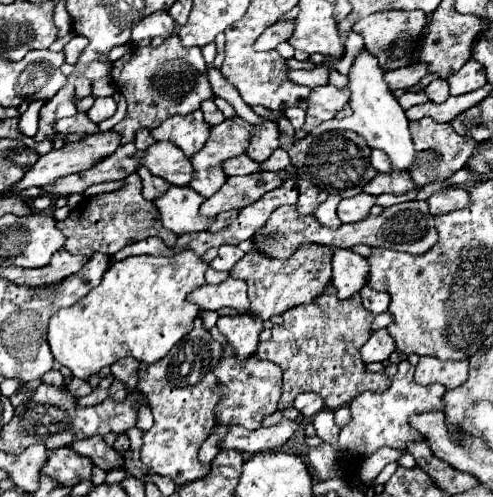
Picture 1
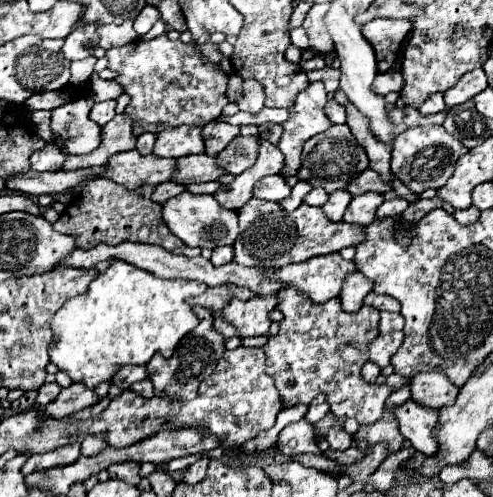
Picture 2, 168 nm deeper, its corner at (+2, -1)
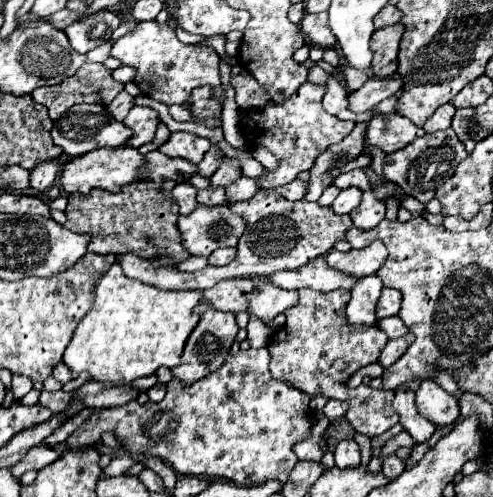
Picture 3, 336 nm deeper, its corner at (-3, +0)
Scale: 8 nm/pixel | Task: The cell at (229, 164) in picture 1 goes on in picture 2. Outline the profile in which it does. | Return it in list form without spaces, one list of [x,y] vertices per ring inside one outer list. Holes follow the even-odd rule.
[[[206,153],[180,157],[176,159],[176,165],[178,165],[178,173],[174,173],[174,183],[178,185],[216,181],[220,175],[226,173],[216,165],[216,157],[210,157]]]

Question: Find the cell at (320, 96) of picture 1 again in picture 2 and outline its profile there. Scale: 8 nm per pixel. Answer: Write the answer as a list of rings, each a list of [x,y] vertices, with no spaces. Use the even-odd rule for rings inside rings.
[[[310,83],[302,93],[298,93],[298,97],[294,99],[294,105],[290,107],[290,117],[282,123],[282,137],[280,137],[280,141],[278,141],[278,149],[282,151],[282,155],[284,155],[284,159],[286,159],[286,165],[284,165],[284,169],[280,171],[280,175],[282,177],[296,177],[298,175],[298,169],[300,169],[300,163],[302,163],[302,159],[300,159],[300,155],[302,155],[302,147],[304,147],[304,143],[310,139],[310,137],[314,137],[314,135],[318,135],[318,133],[322,133],[322,131],[326,131],[330,125],[332,125],[332,121],[326,117],[326,113],[324,113],[324,105],[326,105],[326,101],[328,101],[328,95],[326,95],[326,91],[324,91],[324,83]]]

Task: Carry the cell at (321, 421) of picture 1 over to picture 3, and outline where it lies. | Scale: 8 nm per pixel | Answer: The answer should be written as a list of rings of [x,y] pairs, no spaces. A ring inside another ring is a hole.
[[[345,438],[335,446],[335,466],[339,468],[353,468],[361,464],[359,444],[353,438]]]

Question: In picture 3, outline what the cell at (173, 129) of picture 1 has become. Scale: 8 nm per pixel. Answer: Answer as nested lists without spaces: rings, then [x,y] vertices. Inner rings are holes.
[[[173,132],[169,136],[169,140],[159,148],[159,152],[167,154],[167,156],[179,156],[179,158],[195,160],[195,164],[199,164],[199,160],[203,160],[203,154],[207,152],[209,146],[211,146],[211,142],[207,138],[197,136],[197,134]]]

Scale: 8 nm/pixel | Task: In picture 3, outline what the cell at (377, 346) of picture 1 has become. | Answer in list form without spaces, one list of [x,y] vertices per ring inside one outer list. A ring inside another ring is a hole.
[[[409,332],[409,334],[405,334],[405,336],[401,336],[401,338],[389,340],[389,342],[385,344],[385,348],[381,350],[379,364],[381,364],[383,368],[389,368],[391,364],[395,364],[395,362],[399,360],[399,356],[403,356],[403,352],[405,352],[405,350],[407,350],[407,346],[411,344],[411,340],[413,340],[411,332]]]

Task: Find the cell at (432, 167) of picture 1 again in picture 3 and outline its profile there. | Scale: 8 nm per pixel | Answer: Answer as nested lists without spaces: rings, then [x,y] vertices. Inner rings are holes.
[[[447,128],[447,130],[433,132],[433,134],[425,134],[423,138],[417,138],[411,144],[407,144],[405,148],[387,154],[383,172],[385,172],[387,180],[401,186],[403,192],[407,192],[409,196],[415,196],[419,202],[427,204],[435,196],[435,190],[453,176],[455,168],[465,158],[467,158],[467,152],[465,152],[463,144],[455,136],[453,128]]]

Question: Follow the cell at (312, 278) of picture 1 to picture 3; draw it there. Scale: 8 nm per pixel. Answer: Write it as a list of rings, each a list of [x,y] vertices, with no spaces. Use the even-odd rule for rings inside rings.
[[[379,240],[375,244],[369,244],[363,250],[349,250],[349,252],[331,250],[325,256],[327,264],[333,270],[345,272],[353,278],[363,278],[363,276],[375,274],[377,268],[383,266],[385,258],[387,258],[387,248],[383,248],[383,244],[379,244]]]

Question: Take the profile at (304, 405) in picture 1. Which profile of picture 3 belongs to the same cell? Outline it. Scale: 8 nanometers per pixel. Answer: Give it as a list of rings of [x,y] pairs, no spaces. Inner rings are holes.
[[[335,398],[327,400],[327,404],[325,404],[325,408],[323,408],[323,414],[325,414],[329,420],[339,420],[339,418],[345,416],[345,412],[347,412],[347,404],[343,404],[343,402],[335,400]]]

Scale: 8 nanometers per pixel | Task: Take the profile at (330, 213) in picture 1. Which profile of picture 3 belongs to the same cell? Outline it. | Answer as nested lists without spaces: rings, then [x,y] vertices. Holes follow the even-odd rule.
[[[345,188],[335,198],[335,202],[333,202],[331,208],[335,210],[335,214],[349,214],[361,202],[361,194],[363,192],[359,188]]]

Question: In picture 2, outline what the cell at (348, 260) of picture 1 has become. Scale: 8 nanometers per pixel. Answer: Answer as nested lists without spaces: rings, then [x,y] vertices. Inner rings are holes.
[[[360,271],[350,273],[346,277],[344,289],[340,293],[340,301],[342,301],[342,309],[346,313],[354,313],[362,307],[362,299],[366,293],[372,291],[372,281],[368,277],[364,277]]]

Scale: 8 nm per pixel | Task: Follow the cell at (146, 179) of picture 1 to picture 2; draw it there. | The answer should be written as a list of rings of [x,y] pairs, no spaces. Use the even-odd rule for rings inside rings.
[[[166,181],[166,183],[160,183],[160,185],[156,187],[156,191],[154,191],[154,195],[152,195],[152,201],[156,201],[156,203],[164,205],[164,201],[166,201],[166,199],[176,197],[176,195],[178,195],[178,193],[182,193],[182,191],[186,191],[186,187],[184,187],[184,185],[174,185],[172,181]]]

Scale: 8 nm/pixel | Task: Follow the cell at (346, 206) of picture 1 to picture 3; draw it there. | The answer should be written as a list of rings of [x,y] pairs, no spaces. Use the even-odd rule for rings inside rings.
[[[363,192],[361,204],[349,216],[359,230],[371,230],[385,218],[385,202],[375,198],[373,192]]]

